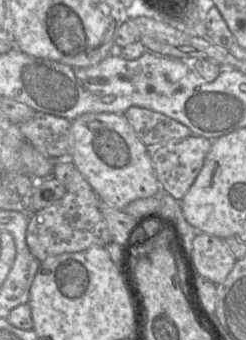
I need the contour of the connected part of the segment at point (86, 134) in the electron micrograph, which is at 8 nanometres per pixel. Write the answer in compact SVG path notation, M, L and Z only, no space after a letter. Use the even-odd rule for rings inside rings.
M85 113L71 122L73 148L70 160L98 198L117 210L134 200L155 196L162 188L151 158L151 149L137 137L123 114Z

